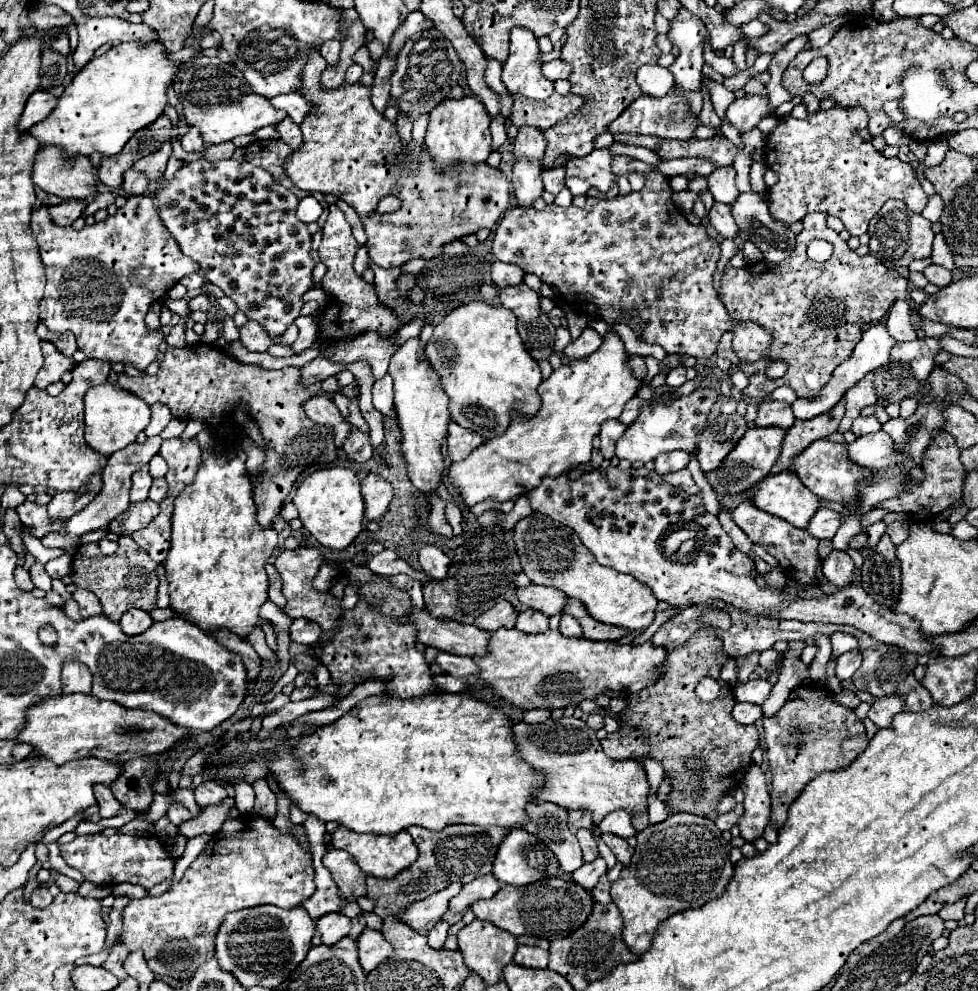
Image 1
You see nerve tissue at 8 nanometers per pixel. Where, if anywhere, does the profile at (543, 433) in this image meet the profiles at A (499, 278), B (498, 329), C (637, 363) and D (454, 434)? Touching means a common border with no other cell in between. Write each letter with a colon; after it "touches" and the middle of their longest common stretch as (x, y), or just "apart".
A: apart
B: touches (521, 412)
C: touches (631, 371)
D: touches (469, 453)

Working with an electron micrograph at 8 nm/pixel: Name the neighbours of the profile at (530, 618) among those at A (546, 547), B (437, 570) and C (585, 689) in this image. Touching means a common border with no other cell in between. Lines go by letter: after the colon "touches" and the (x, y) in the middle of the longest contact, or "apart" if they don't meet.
A: apart
B: apart
C: touches (530, 633)

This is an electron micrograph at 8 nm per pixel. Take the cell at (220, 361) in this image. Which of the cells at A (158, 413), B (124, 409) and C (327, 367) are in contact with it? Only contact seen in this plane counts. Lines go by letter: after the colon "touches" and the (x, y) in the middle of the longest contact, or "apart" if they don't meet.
A: touches (164, 404)
B: touches (134, 394)
C: touches (304, 384)

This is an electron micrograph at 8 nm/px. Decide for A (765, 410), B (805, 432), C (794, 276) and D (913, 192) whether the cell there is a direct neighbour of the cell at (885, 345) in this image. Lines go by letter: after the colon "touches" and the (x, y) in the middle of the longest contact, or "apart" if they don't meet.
A: touches (792, 412)
B: touches (821, 413)
C: touches (840, 364)
D: apart

